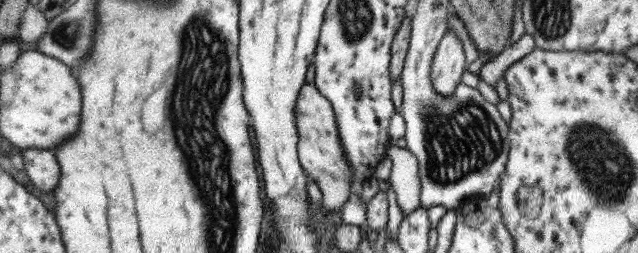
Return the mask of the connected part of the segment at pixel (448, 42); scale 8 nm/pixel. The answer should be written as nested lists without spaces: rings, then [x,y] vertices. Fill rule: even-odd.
[[[446,32],[433,55],[429,70],[430,84],[439,95],[451,95],[466,66],[461,42],[451,32]]]

